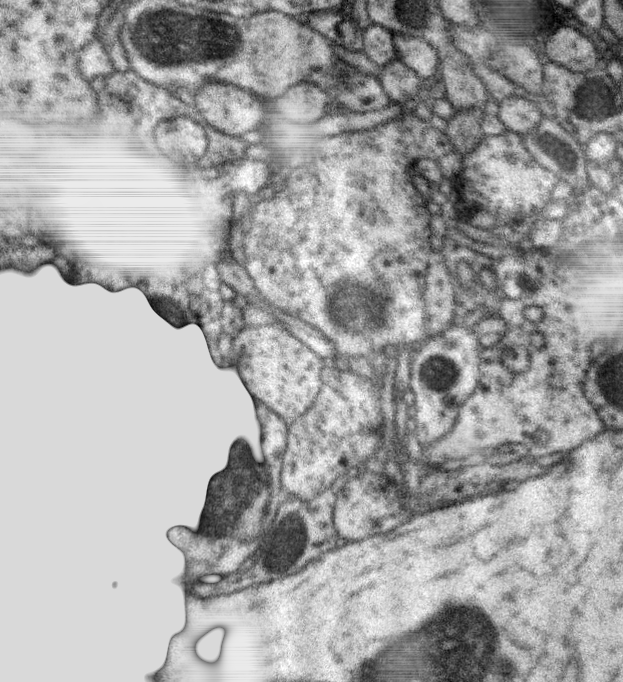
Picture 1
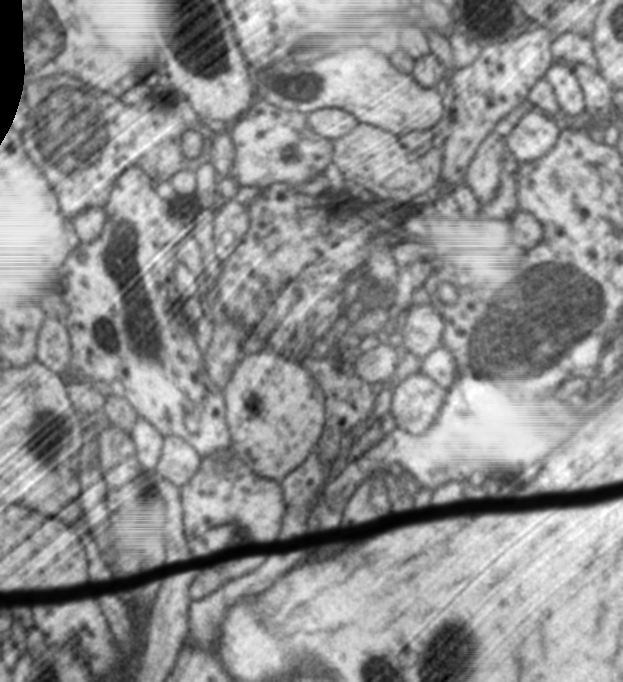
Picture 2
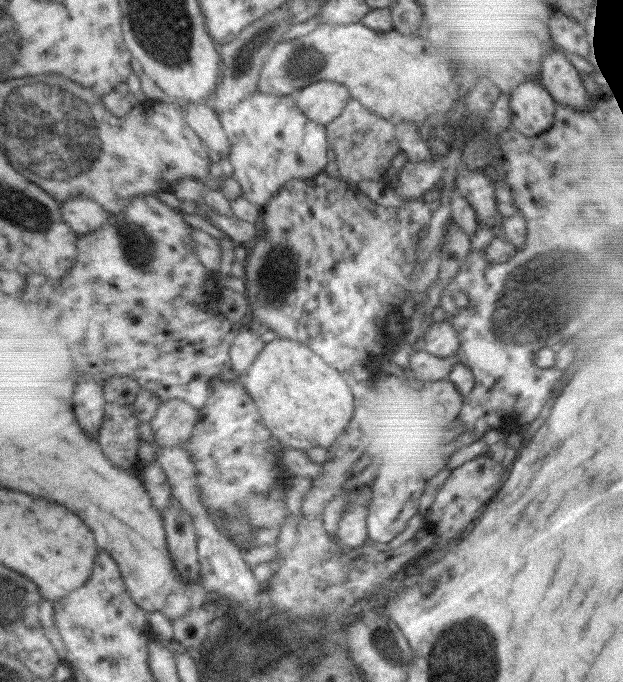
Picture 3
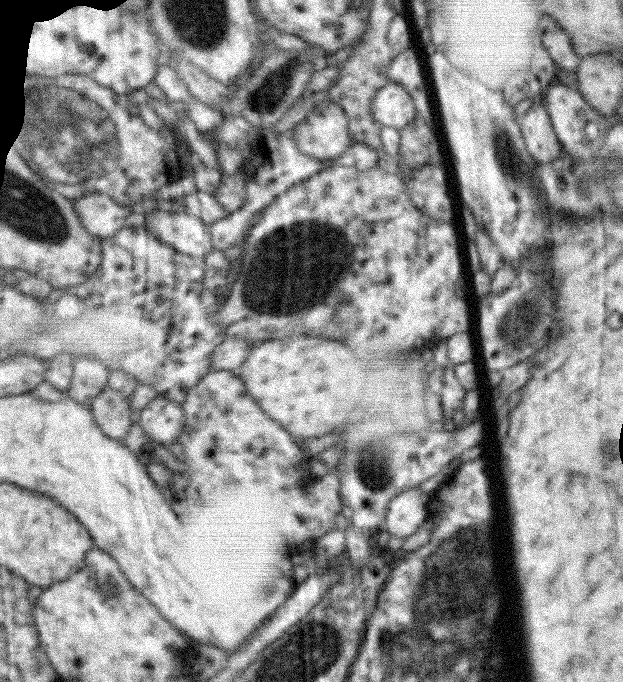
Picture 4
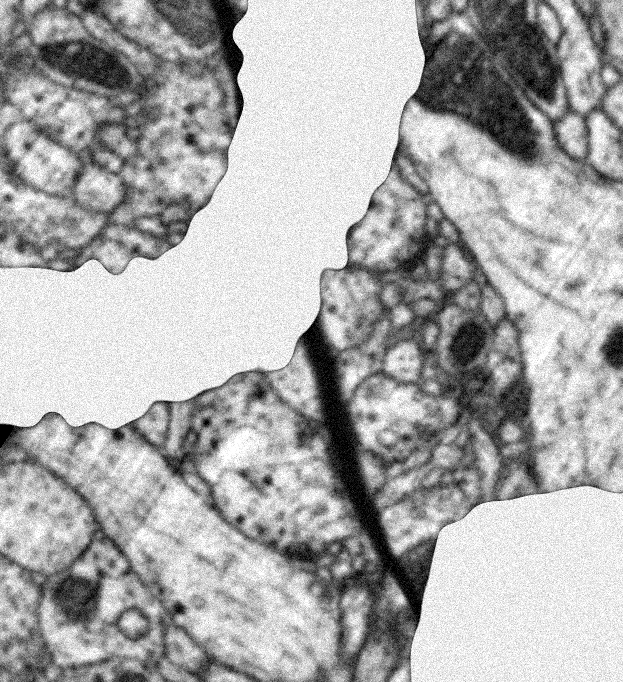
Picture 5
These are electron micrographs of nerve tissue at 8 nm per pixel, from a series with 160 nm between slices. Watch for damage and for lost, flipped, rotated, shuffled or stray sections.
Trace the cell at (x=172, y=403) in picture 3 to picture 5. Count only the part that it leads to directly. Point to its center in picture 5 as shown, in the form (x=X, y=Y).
(x=152, y=422)

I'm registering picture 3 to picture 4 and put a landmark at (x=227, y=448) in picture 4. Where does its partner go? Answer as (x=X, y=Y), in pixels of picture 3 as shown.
(x=226, y=451)

